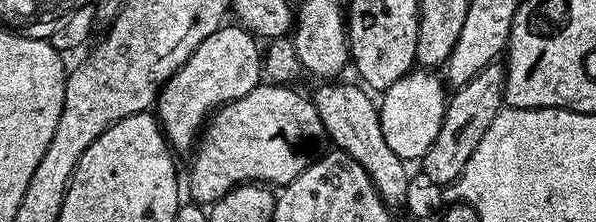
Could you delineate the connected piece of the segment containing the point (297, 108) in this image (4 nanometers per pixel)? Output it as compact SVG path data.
M261 83L256 89L249 91L249 95L241 95L241 99L219 106L202 126L201 136L194 150L195 162L191 165L191 193L195 196L192 198L199 203L214 203L238 185L288 185L317 160L326 141L327 132L321 123L321 115L317 115L317 107L306 92L298 93L295 87L286 85Z

